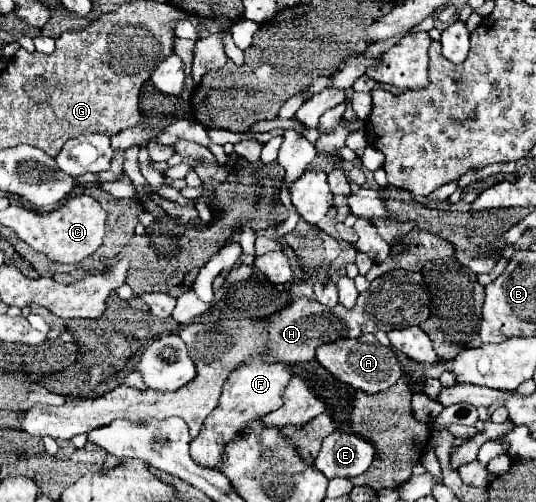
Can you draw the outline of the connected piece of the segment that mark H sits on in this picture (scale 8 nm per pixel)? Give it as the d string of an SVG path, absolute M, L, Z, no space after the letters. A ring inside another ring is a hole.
M402 269L388 271L386 275L374 279L370 287L358 295L352 309L346 309L340 303L334 307L322 307L320 303L316 303L314 311L308 311L308 307L300 303L302 301L294 301L278 313L270 315L268 319L220 319L216 323L182 325L179 336L186 343L190 357L194 359L198 375L194 377L194 383L188 383L174 393L158 393L150 389L138 391L126 385L118 385L106 395L96 399L82 399L78 405L36 405L26 413L20 427L34 437L50 435L52 439L70 439L78 433L88 433L96 427L110 425L114 419L150 421L178 415L188 423L190 435L196 437L206 415L216 407L222 385L230 371L236 369L250 355L262 353L262 347L266 347L266 353L270 351L274 359L278 357L292 363L310 363L316 359L316 349L322 343L332 343L344 337L358 337L360 333L376 333L380 329L406 329L412 325L420 325L430 315L430 295L422 275Z

